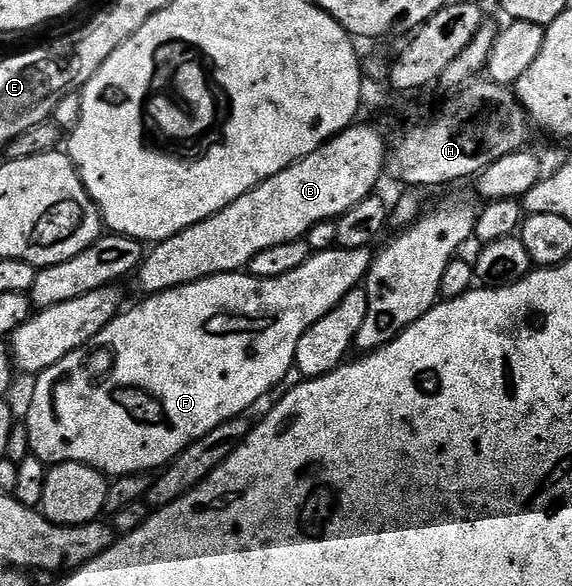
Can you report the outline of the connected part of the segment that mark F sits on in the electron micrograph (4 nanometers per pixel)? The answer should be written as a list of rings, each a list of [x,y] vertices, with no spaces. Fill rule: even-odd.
[[[337,246],[326,249],[325,252],[314,252],[304,262],[304,266],[296,266],[283,276],[276,278],[256,278],[245,271],[226,272],[222,276],[207,276],[205,280],[197,280],[191,284],[185,284],[179,288],[170,288],[167,292],[155,292],[147,295],[146,300],[139,302],[135,308],[127,307],[114,317],[107,328],[100,330],[96,338],[84,347],[70,352],[56,366],[37,373],[34,384],[34,393],[30,396],[30,409],[26,412],[24,423],[26,433],[30,439],[30,451],[40,457],[45,464],[88,464],[96,471],[110,478],[119,476],[136,476],[149,473],[149,468],[161,470],[174,459],[175,456],[186,449],[194,440],[204,438],[216,426],[220,426],[229,420],[237,420],[253,406],[257,400],[262,400],[289,372],[294,368],[296,358],[296,346],[300,346],[300,338],[328,310],[332,310],[344,298],[344,294],[351,292],[365,281],[366,274],[370,270],[371,253],[365,248],[339,248]]]

